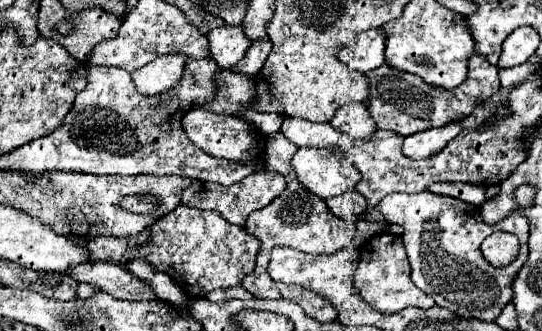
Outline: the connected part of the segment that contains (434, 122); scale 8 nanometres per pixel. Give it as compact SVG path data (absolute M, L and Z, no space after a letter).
M475 53L469 61L469 75L467 81L451 91L445 89L435 89L427 85L419 75L411 75L399 69L393 69L389 65L381 65L373 71L367 71L367 81L369 81L369 101L367 109L369 115L373 117L377 129L389 129L399 135L413 135L421 129L429 127L439 127L447 121L463 119L467 117L479 99L489 99L493 93L499 89L499 75L497 67L487 61L487 57Z

